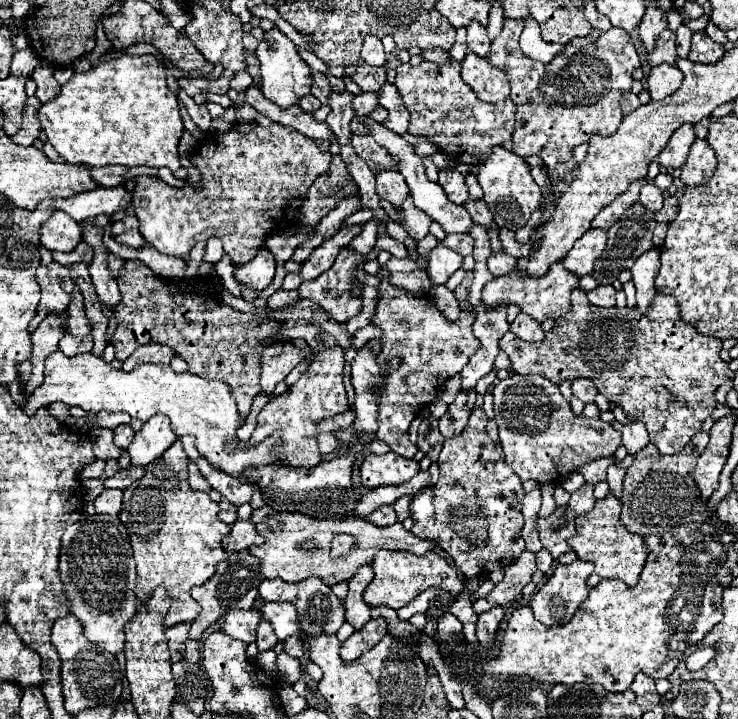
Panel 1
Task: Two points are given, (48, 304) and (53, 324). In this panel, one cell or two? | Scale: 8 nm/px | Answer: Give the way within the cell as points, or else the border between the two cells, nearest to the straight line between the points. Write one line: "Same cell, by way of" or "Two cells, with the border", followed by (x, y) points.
Two cells, with the border (32, 334), (38, 328), (38, 325), (48, 315), (50, 315), (50, 313), (59, 313), (61, 316), (63, 316), (63, 318), (66, 319)

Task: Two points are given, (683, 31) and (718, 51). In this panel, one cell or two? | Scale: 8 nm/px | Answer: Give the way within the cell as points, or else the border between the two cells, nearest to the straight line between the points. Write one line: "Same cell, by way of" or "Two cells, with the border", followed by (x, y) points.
Two cells, with the border (687, 58), (688, 53), (691, 49), (691, 40), (693, 37), (693, 33)

